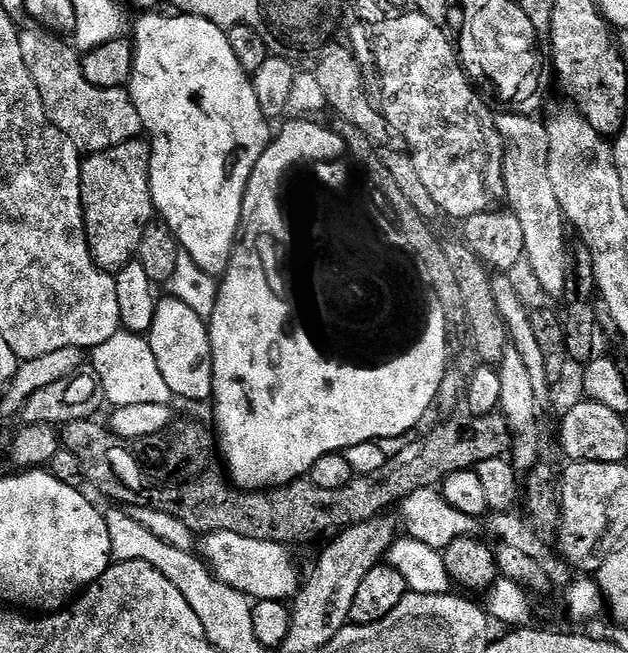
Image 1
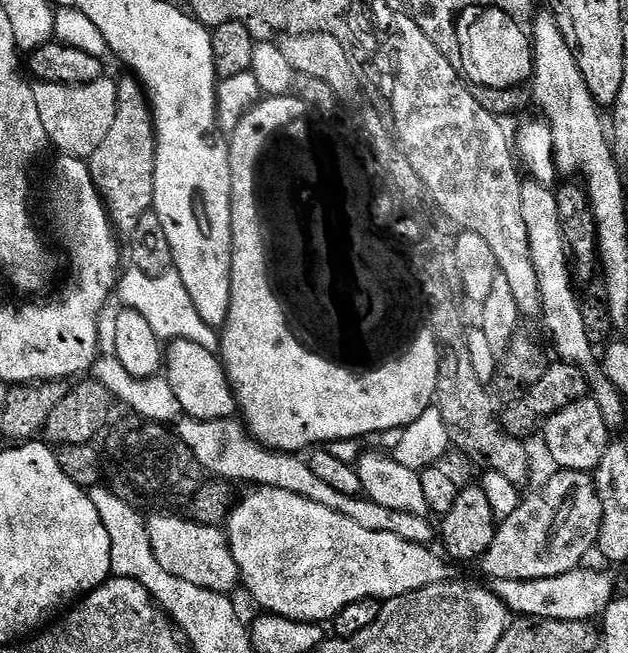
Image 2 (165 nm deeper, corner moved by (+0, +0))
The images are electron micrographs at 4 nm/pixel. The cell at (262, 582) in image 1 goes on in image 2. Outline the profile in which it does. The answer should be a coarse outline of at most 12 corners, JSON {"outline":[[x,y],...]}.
{"outline":[[156,514],[148,540],[176,578],[228,594],[241,581],[215,525]]}

